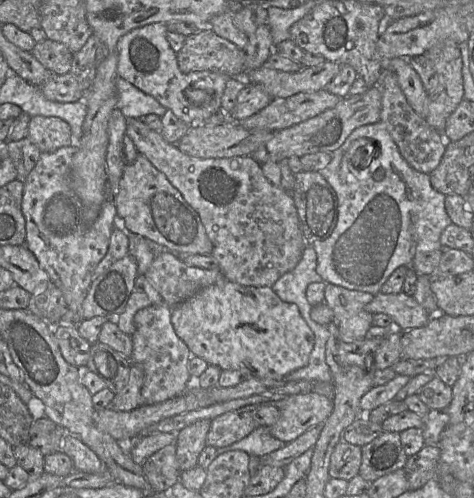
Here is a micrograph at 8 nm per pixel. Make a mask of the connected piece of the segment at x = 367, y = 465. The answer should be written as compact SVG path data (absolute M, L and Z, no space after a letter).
M384 431L361 447L362 461L359 474L369 482L405 467L406 455L400 433Z

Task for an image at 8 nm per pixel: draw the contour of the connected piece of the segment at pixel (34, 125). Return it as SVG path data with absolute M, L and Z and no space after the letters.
M32 116L29 121L28 138L40 152L54 152L73 144L69 124L59 117Z

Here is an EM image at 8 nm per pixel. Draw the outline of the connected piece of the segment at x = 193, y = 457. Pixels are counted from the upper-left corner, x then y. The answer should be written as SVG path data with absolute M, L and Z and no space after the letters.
M203 419L183 428L176 441L180 473L198 465L201 452L207 445L211 420Z

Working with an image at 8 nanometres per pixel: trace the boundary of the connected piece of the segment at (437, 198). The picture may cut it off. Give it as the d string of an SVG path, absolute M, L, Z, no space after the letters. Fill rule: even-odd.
M381 122L363 125L351 132L345 142L332 153L329 164L320 171L332 186L337 196L337 224L329 237L307 244L297 266L281 276L272 286L281 300L296 304L302 317L314 333L315 343L306 366L293 371L287 379L307 380L314 384L312 392L325 395L333 400L333 378L326 362L327 342L330 337L328 328L311 317L312 305L306 297L310 283L324 281L326 284L342 286L349 290L367 292L372 295L380 293L381 287L395 269L410 266L417 254L442 249L440 236L452 223L445 209L446 195L435 190L428 174L413 169L400 154L397 145ZM357 139L366 139L368 144L376 147L375 153L369 154L367 146L351 153L352 143Z

